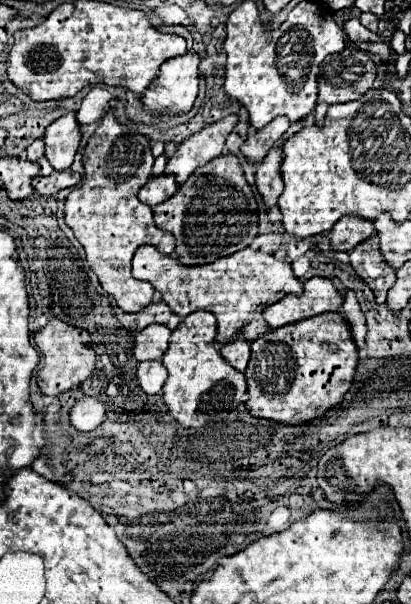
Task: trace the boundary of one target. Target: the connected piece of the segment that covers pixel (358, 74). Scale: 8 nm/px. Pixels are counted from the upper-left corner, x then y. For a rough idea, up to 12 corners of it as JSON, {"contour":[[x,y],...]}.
{"contour":[[345,48],[323,60],[315,122],[377,78],[371,54]]}

